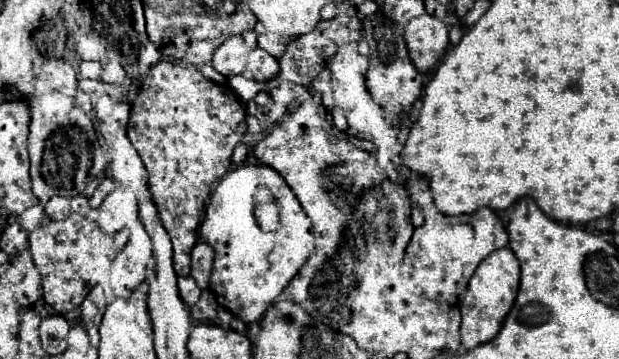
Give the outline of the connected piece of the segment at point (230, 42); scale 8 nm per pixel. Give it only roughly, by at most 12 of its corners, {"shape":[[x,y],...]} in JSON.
{"shape":[[230,36],[214,48],[212,66],[226,78],[246,70],[248,46]]}

